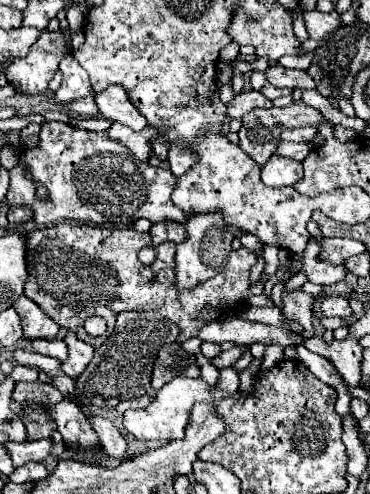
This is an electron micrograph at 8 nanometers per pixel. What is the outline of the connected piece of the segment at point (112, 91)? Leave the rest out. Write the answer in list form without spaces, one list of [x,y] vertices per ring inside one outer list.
[[[109,86],[103,92],[95,94],[95,104],[97,104],[99,114],[103,118],[109,118],[113,122],[121,122],[135,132],[139,132],[147,126],[147,120],[127,100],[127,92],[123,92],[123,88],[119,88],[119,86]]]

